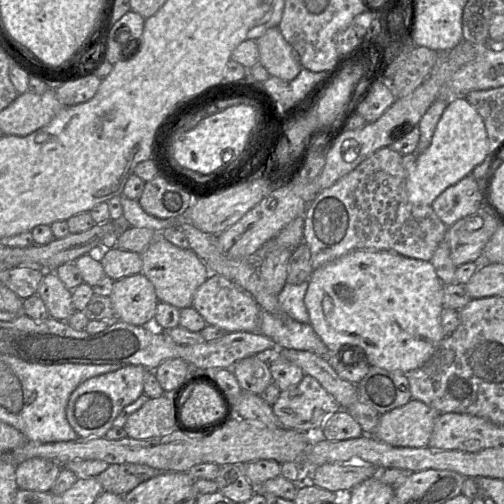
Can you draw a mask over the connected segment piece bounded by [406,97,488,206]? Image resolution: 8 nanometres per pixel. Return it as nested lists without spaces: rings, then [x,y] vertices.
[[[465,97],[452,98],[437,123],[430,146],[417,159],[406,179],[406,192],[414,205],[431,206],[448,187],[456,184],[488,156],[484,121]]]

